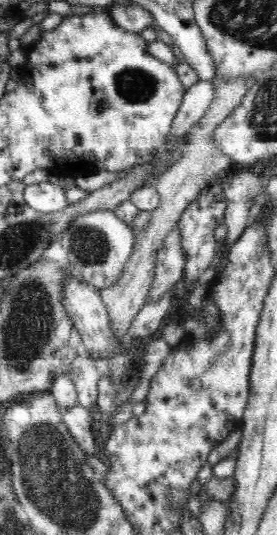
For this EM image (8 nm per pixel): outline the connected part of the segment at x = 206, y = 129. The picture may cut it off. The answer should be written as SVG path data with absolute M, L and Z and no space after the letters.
M243 75L232 81L216 82L214 100L208 106L206 114L190 130L189 142L187 148L182 150L182 158L170 166L152 185L159 194L160 202L154 210L150 211L151 222L142 232L142 236L134 237L133 247L122 269L120 280L116 284L99 291L108 309L108 315L110 315L110 327L112 327L114 337L118 339L118 342L132 324L134 316L147 302L148 291L152 286L155 274L157 252L161 248L161 243L164 242L165 235L179 222L184 210L188 208L188 204L192 200L196 200L196 196L200 196L200 190L206 186L206 182L209 182L214 176L221 176L236 167L236 163L229 156L222 154L214 147L212 134L214 134L216 126L220 125L240 104L249 88L247 80L250 77L250 75Z

